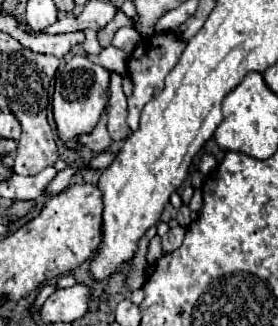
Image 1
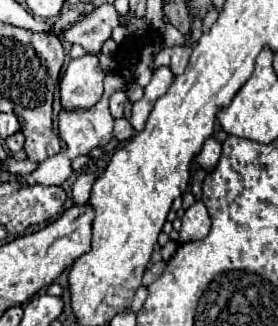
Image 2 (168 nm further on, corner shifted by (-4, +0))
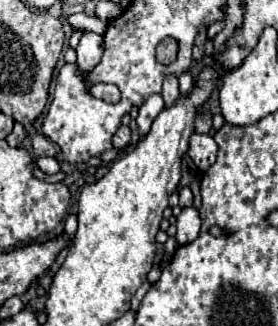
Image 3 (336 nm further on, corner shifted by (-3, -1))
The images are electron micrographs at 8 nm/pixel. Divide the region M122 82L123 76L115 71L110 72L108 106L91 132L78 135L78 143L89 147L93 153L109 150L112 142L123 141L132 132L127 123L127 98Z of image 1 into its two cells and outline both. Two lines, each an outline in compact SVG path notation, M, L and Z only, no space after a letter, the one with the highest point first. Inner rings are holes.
M110 72L107 130L112 142L123 141L132 132L127 123L127 98L121 86L123 76Z
M108 108L104 109L103 113L101 113L101 117L98 120L97 125L93 127L91 132L85 132L84 134L78 135L78 143L80 145L84 145L85 147L89 147L93 153L102 153L105 150L109 150L109 146L111 146L112 140L109 136L109 132L107 130L108 123Z

